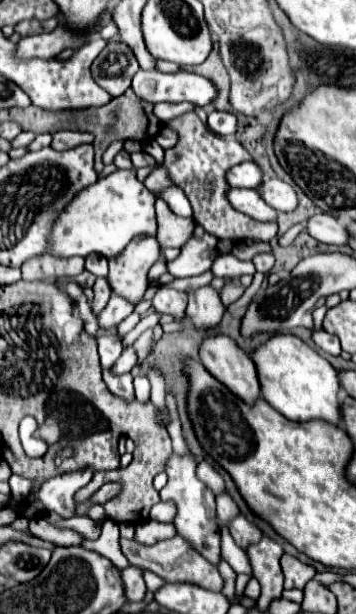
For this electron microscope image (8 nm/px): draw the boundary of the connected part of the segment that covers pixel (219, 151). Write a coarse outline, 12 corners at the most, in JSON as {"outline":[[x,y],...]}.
{"outline":[[195,115],[169,121],[179,143],[163,167],[217,239],[273,239],[231,207],[227,171],[251,153]]}

